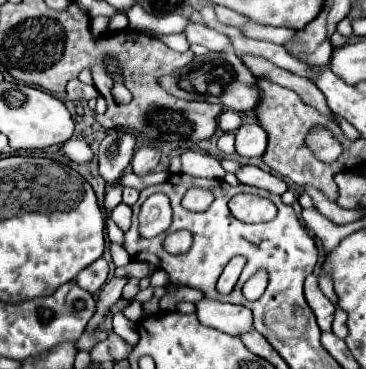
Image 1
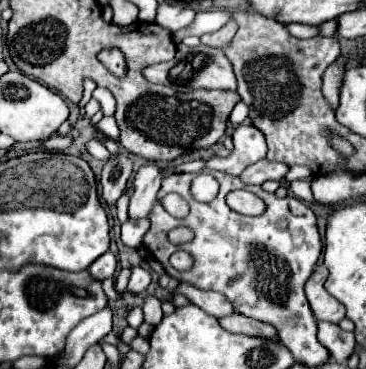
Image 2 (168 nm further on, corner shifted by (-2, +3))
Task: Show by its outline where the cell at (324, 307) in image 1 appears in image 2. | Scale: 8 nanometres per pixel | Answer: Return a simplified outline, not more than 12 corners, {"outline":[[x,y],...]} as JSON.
{"outline":[[319,263],[305,285],[317,321],[339,323],[345,307],[325,291],[329,271]]}

